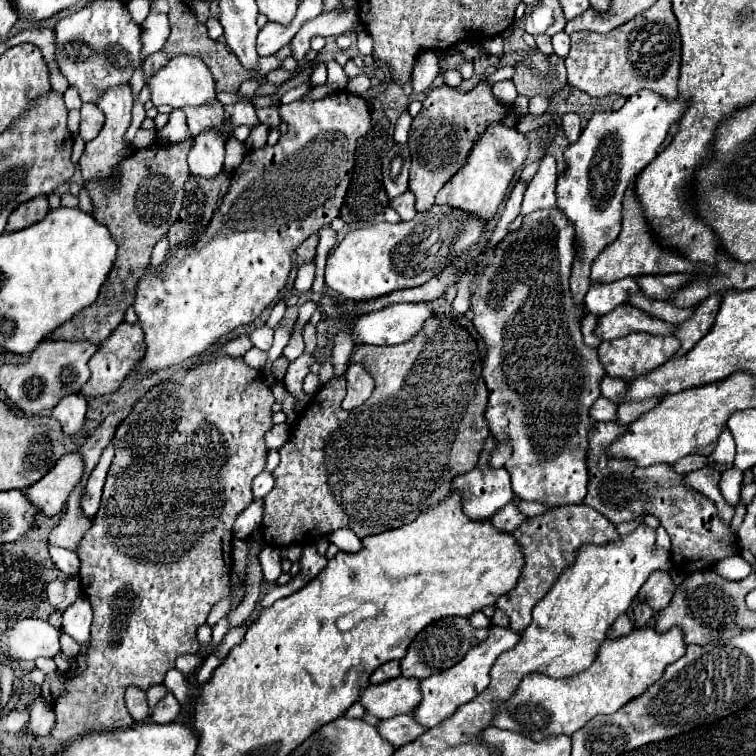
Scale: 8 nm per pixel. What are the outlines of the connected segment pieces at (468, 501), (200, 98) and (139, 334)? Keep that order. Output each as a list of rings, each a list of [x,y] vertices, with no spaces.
[[[490,436],[480,452],[480,468],[454,478],[454,490],[462,492],[462,502],[464,506],[470,506],[472,520],[492,518],[514,498],[508,472],[504,468],[490,468],[488,464],[492,450],[494,440]]]
[[[176,56],[168,62],[166,68],[158,70],[152,80],[148,82],[152,92],[154,106],[170,104],[172,108],[184,108],[184,106],[200,106],[200,104],[214,104],[218,102],[216,90],[214,90],[214,78],[206,64],[196,56]]]
[[[122,322],[108,340],[104,340],[104,344],[100,344],[98,352],[92,356],[90,360],[90,380],[88,384],[84,384],[82,388],[82,394],[84,396],[104,396],[104,394],[112,394],[116,392],[122,382],[126,380],[126,376],[132,372],[132,368],[138,364],[138,360],[144,356],[146,352],[146,344],[144,344],[144,332],[142,332],[142,326],[136,322],[136,324],[126,324]]]

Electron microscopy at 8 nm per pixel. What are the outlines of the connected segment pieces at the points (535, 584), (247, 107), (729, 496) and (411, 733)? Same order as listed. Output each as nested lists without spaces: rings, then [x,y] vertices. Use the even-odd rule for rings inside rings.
[[[586,504],[552,508],[542,516],[528,518],[512,534],[518,538],[524,550],[526,566],[522,570],[518,586],[508,594],[500,596],[496,608],[504,610],[510,616],[510,628],[514,632],[522,632],[532,622],[532,608],[548,594],[552,584],[560,578],[560,572],[564,572],[564,568],[568,568],[572,560],[576,560],[576,548],[580,548],[580,544],[606,544],[612,540],[620,540],[616,526]]]
[[[242,98],[226,106],[226,116],[228,116],[228,128],[230,128],[228,136],[232,136],[232,130],[240,124],[246,124],[246,126],[258,126],[260,124],[260,120],[254,112],[254,106]]]
[[[730,468],[730,470],[722,472],[720,488],[724,488],[724,498],[726,498],[732,506],[736,506],[736,502],[738,502],[738,498],[740,498],[742,476],[744,476],[744,472],[740,472],[740,468]]]
[[[400,714],[388,720],[382,720],[378,724],[378,732],[382,734],[382,738],[386,738],[394,748],[400,748],[412,740],[416,740],[418,736],[422,736],[428,728],[424,728],[422,724],[416,724],[412,714]]]

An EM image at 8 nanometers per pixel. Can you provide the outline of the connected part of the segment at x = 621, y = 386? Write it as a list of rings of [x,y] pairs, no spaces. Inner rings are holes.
[[[606,376],[602,380],[602,396],[608,398],[608,400],[614,400],[614,404],[620,404],[620,396],[624,396],[626,388],[628,388],[628,382],[620,380],[620,378],[610,378]]]

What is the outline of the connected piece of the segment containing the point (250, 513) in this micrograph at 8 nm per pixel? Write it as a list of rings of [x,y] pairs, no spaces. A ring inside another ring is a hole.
[[[254,500],[236,520],[234,524],[234,536],[236,538],[246,538],[250,536],[254,530],[260,528],[262,524],[262,512],[264,512],[264,502],[262,500]]]

